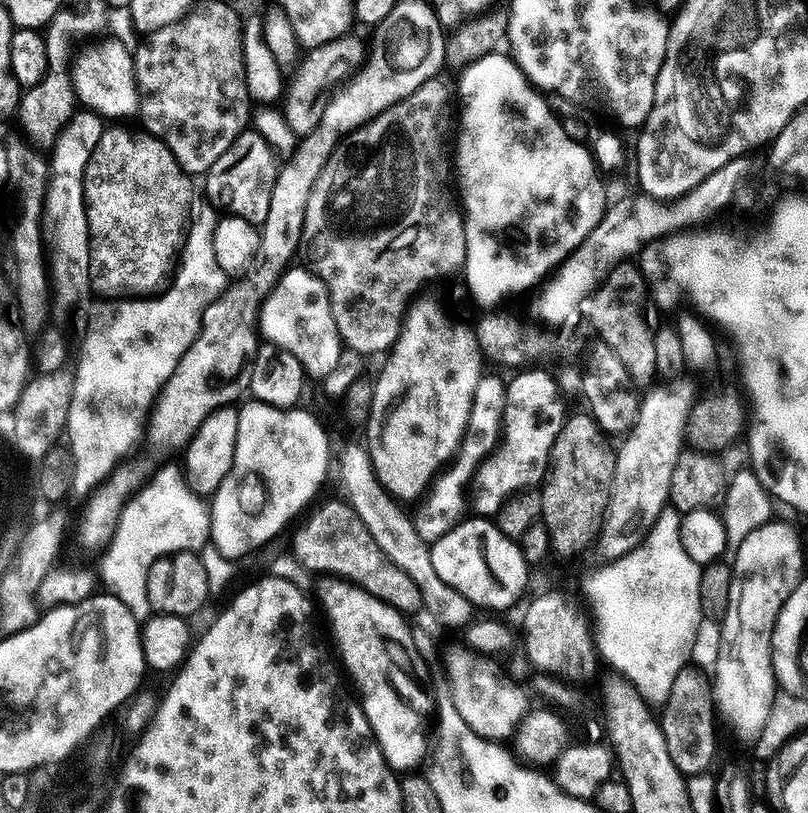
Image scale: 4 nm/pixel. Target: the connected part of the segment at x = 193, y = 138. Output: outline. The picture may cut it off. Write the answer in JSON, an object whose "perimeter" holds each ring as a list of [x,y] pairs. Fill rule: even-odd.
{"perimeter":[[[208,2],[202,12],[194,10],[181,20],[169,21],[166,26],[155,29],[149,35],[152,37],[140,49],[135,49],[136,91],[140,98],[138,119],[144,123],[143,131],[166,145],[189,176],[205,175],[249,125],[252,100],[244,70],[246,57],[241,52],[241,31],[240,14],[224,2]]]}

